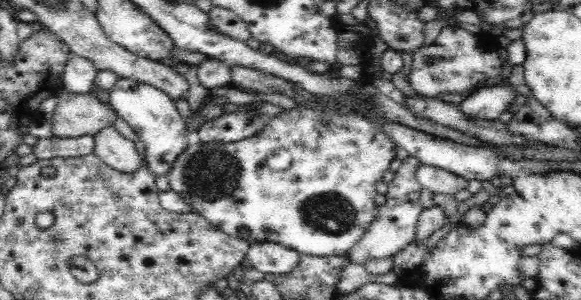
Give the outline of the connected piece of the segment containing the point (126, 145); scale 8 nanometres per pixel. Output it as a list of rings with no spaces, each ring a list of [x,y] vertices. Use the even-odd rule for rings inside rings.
[[[112,126],[94,134],[94,154],[111,168],[125,174],[135,172],[144,162],[135,144]]]

